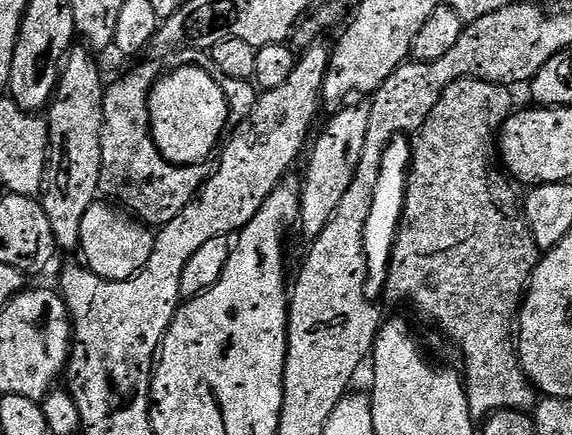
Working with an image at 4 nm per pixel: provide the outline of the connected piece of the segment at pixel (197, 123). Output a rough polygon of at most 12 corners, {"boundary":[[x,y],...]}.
{"boundary":[[194,65],[151,89],[151,133],[174,165],[206,162],[230,113]]}

